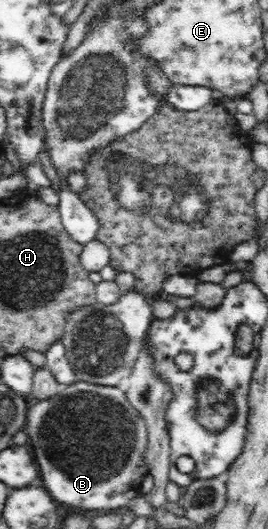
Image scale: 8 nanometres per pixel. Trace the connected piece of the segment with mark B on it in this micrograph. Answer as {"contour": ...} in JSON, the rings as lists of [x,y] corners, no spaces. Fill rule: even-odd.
{"contour":[[[77,382],[66,386],[57,395],[37,400],[28,408],[24,431],[30,435],[30,443],[42,471],[42,481],[56,501],[76,509],[88,509],[88,512],[106,513],[122,510],[130,499],[141,493],[142,480],[149,473],[143,457],[147,446],[147,429],[117,386],[100,387]]]}

